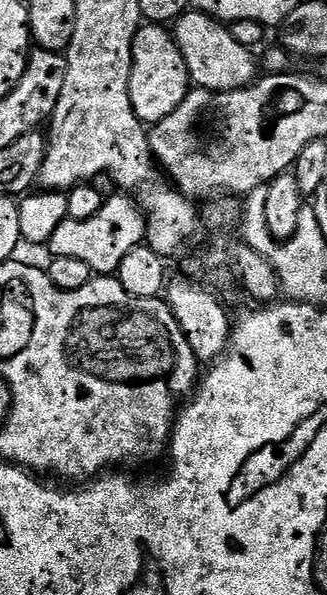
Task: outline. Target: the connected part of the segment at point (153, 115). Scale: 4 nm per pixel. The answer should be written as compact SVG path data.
M144 23L134 35L132 70L130 71L130 103L145 126L155 127L186 99L190 92L188 68L175 36L163 24Z

